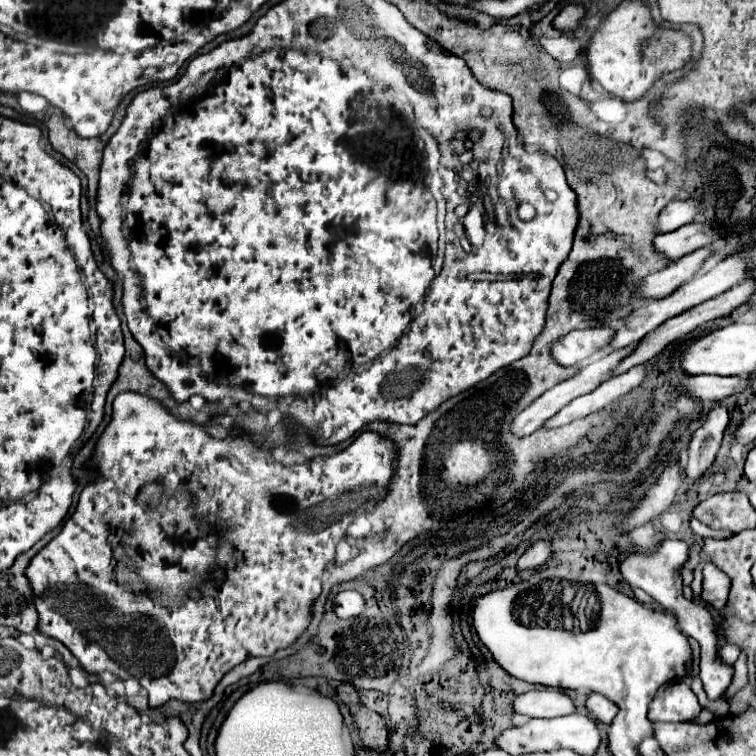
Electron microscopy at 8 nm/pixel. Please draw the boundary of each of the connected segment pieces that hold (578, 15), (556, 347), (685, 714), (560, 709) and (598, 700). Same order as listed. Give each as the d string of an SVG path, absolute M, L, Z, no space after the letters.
M567 6L567 8L561 10L561 14L555 18L553 24L557 28L563 28L563 30L573 30L581 24L583 16L585 16L585 12L583 12L581 6Z
M609 326L599 328L585 328L585 330L573 330L551 346L551 356L561 366L573 366L593 354L597 354L613 336L613 330Z
M669 682L659 688L649 706L647 718L651 722L691 722L699 716L701 706L697 696L685 682Z
M533 690L515 696L511 702L513 712L527 718L557 718L573 712L571 698L561 690Z
M589 694L587 702L585 702L585 708L589 710L589 714L597 722L603 722L603 724L609 724L613 720L613 716L617 714L615 704L609 702L605 696L599 696L599 694Z

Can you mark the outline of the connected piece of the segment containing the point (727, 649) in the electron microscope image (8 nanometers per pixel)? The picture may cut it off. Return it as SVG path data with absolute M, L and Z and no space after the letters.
M725 644L725 646L719 646L719 660L723 664L727 664L729 668L733 668L733 662L739 658L739 648L737 646L731 646L731 644Z

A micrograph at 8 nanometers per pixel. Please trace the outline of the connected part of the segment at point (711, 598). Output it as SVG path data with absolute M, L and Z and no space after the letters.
M703 564L703 594L701 598L715 610L723 610L731 590L731 578L715 568L713 564Z

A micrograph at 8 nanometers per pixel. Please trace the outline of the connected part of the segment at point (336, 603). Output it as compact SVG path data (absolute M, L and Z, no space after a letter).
M337 592L333 598L333 614L337 618L355 618L363 610L363 596L359 592Z

